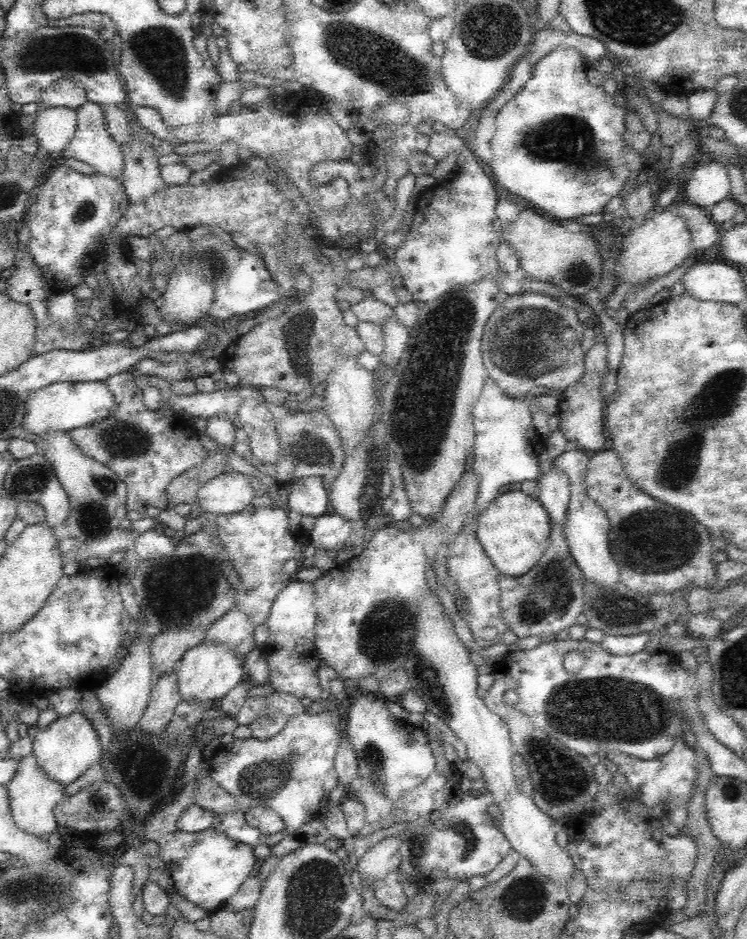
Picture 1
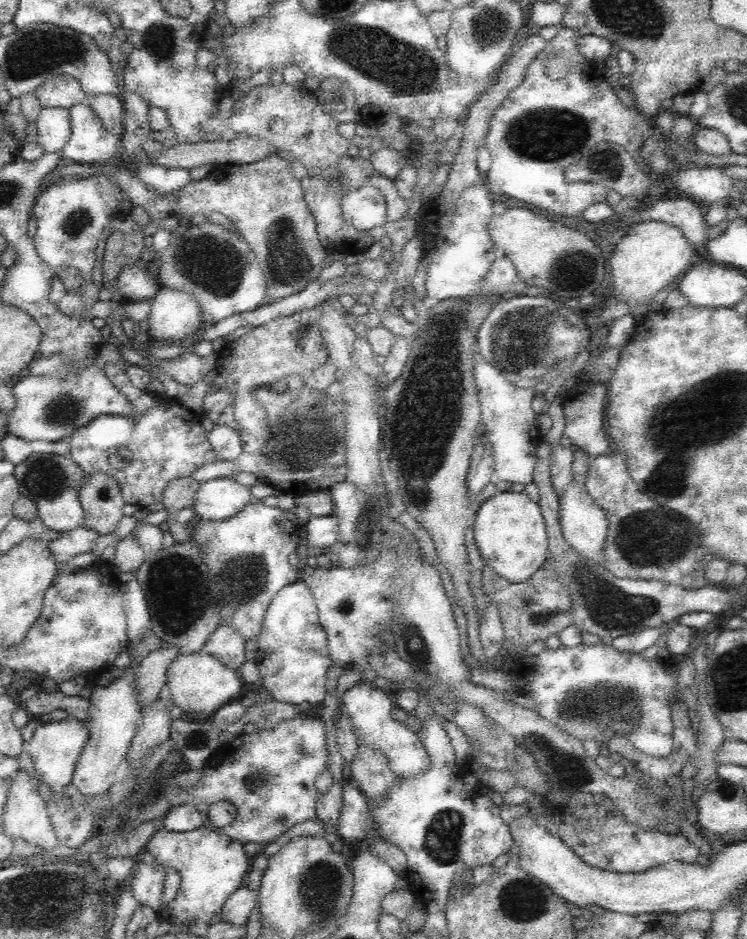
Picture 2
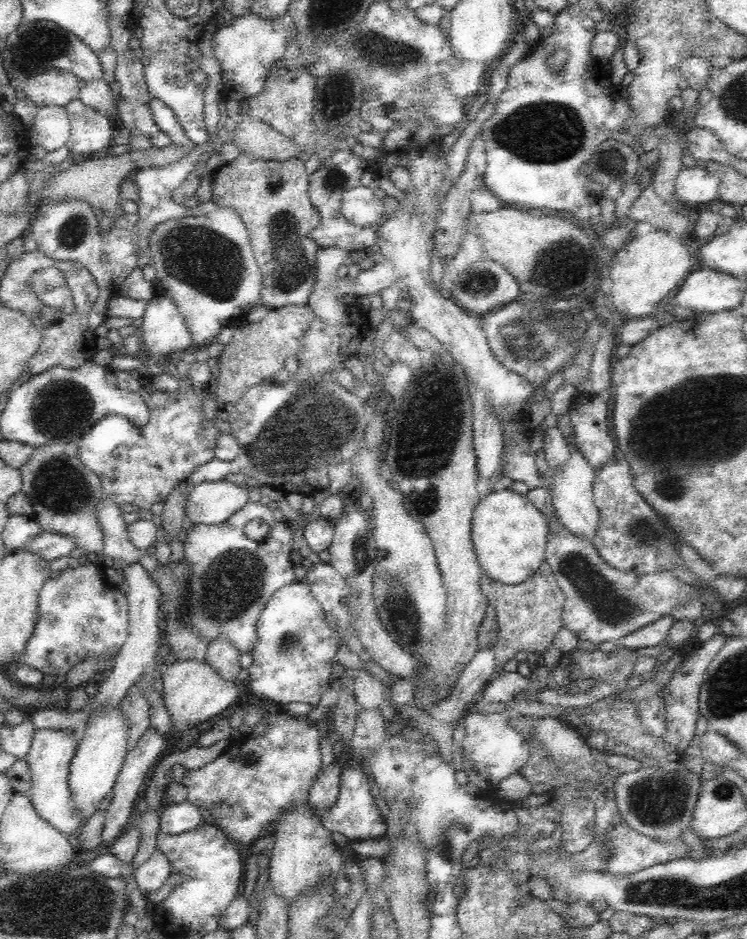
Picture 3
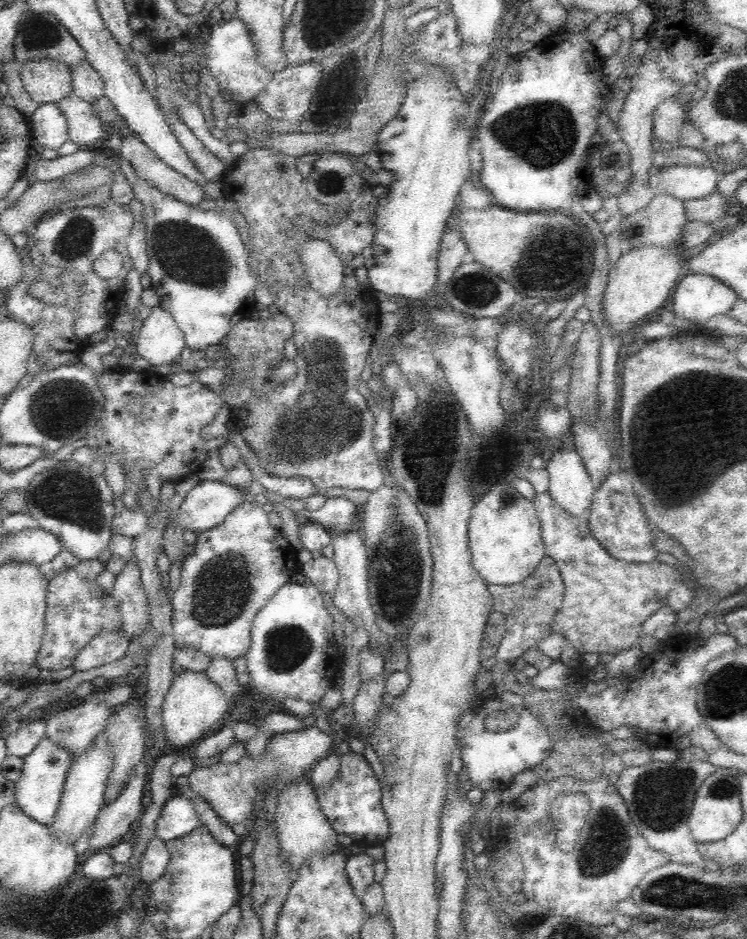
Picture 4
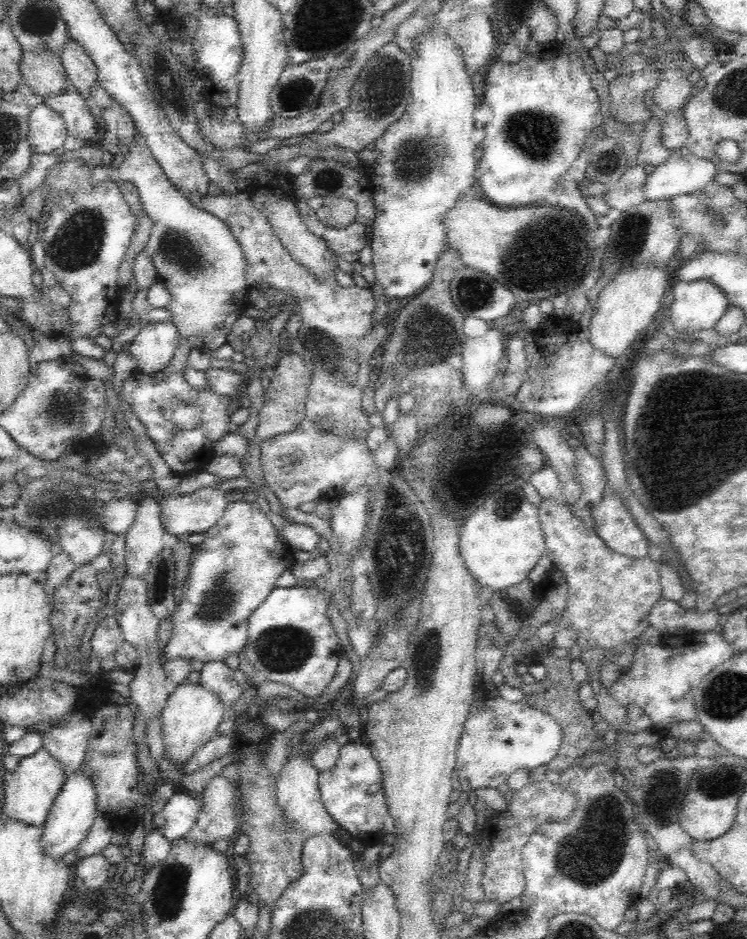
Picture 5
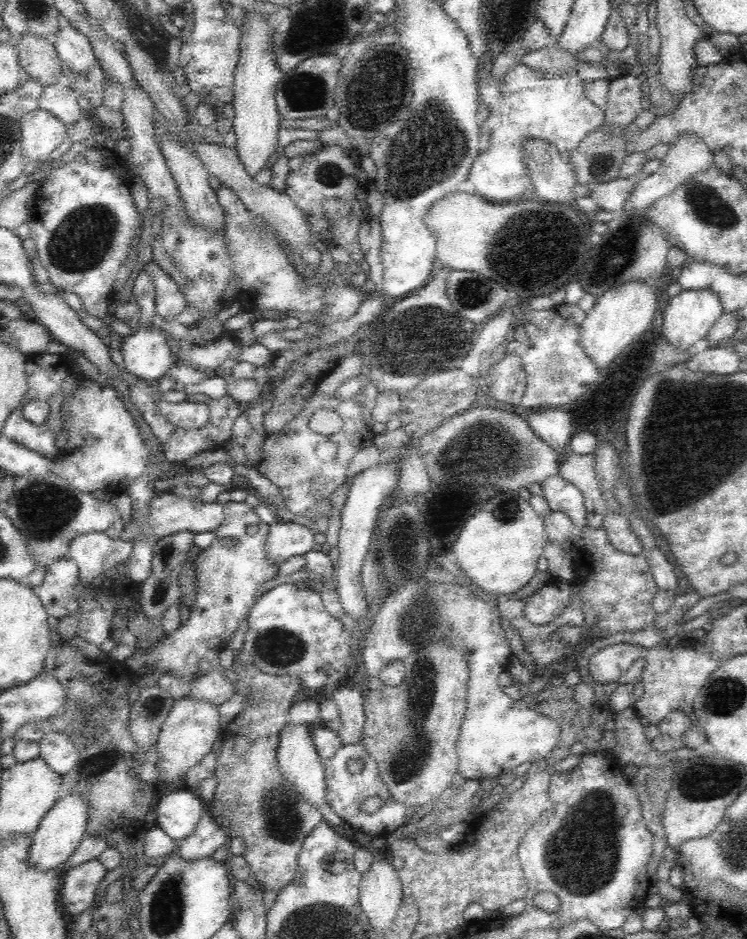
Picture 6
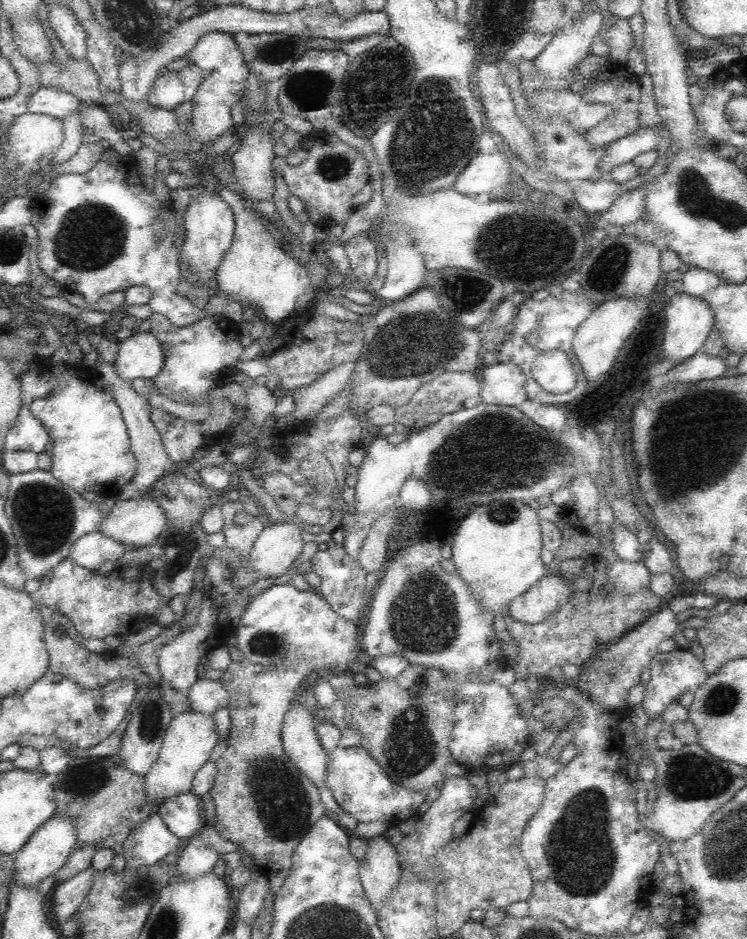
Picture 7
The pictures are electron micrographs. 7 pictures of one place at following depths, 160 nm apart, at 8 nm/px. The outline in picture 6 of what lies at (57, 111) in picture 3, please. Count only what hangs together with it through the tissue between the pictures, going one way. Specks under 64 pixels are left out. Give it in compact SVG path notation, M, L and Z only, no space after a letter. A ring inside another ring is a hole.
M38 108L20 119L22 155L26 164L46 162L67 138L67 126L52 113Z

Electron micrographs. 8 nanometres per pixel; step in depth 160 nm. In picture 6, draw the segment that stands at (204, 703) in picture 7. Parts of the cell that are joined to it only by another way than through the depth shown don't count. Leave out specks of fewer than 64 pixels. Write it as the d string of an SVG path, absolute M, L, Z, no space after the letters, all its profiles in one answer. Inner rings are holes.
M217 666L211 672L198 676L190 684L190 696L195 699L204 699L219 707L226 700L236 697L234 683L230 683L224 675L225 669Z

